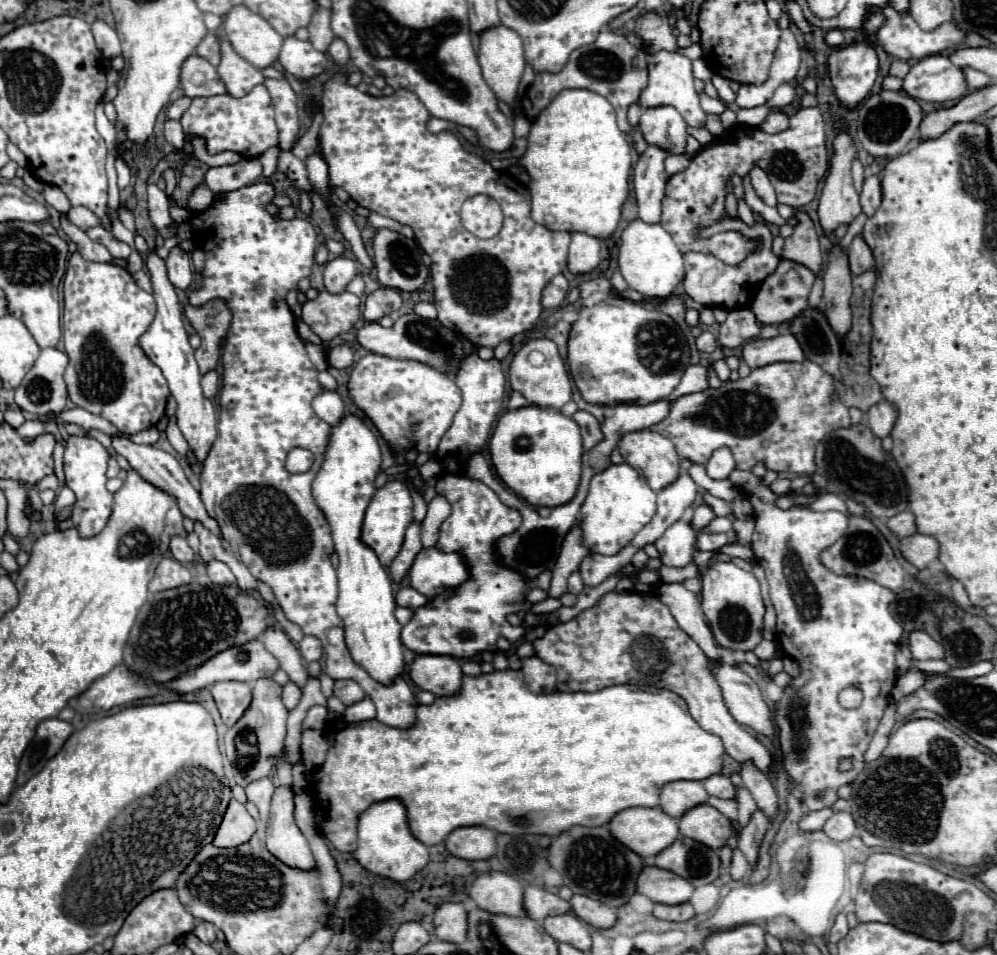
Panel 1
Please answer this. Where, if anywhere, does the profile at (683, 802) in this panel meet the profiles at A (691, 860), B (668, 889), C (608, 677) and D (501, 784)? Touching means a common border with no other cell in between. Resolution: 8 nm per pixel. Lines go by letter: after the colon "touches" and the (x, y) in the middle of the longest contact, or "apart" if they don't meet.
A: apart
B: apart
C: apart
D: touches (671, 782)

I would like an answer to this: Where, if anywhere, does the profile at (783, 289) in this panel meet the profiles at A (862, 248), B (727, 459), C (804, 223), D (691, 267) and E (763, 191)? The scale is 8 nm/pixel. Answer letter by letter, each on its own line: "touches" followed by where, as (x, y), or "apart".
A: apart
B: apart
C: touches (800, 264)
D: touches (764, 280)
E: apart

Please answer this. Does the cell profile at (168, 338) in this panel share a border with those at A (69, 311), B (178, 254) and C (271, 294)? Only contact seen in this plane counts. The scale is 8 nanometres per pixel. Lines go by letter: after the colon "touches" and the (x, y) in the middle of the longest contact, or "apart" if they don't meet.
A: touches (144, 350)
B: touches (168, 275)
C: touches (216, 435)

